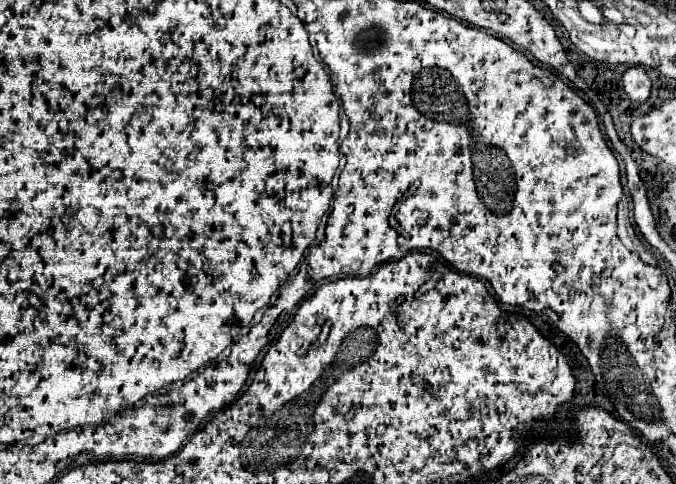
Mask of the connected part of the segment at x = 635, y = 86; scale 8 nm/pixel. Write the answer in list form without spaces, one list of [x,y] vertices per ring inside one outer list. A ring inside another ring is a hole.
[[[631,66],[623,74],[623,86],[633,102],[643,102],[651,94],[651,78],[643,66]]]

